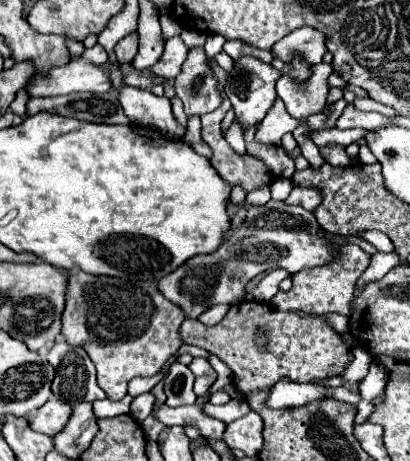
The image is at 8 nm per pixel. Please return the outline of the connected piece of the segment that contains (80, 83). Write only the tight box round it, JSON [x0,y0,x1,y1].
[26,44,112,96]

